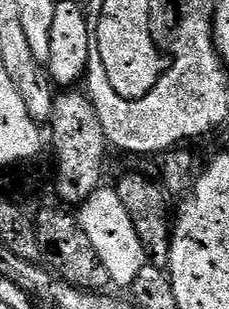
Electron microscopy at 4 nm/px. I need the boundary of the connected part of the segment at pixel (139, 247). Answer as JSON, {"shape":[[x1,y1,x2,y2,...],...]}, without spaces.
{"shape":[[102,186,79,208,79,219,87,238,91,238,91,246,95,246,95,254,99,254,101,265,109,272,110,281,125,290,132,289,139,278,139,272,147,263,147,253,139,234,133,215,119,198,116,187]]}

